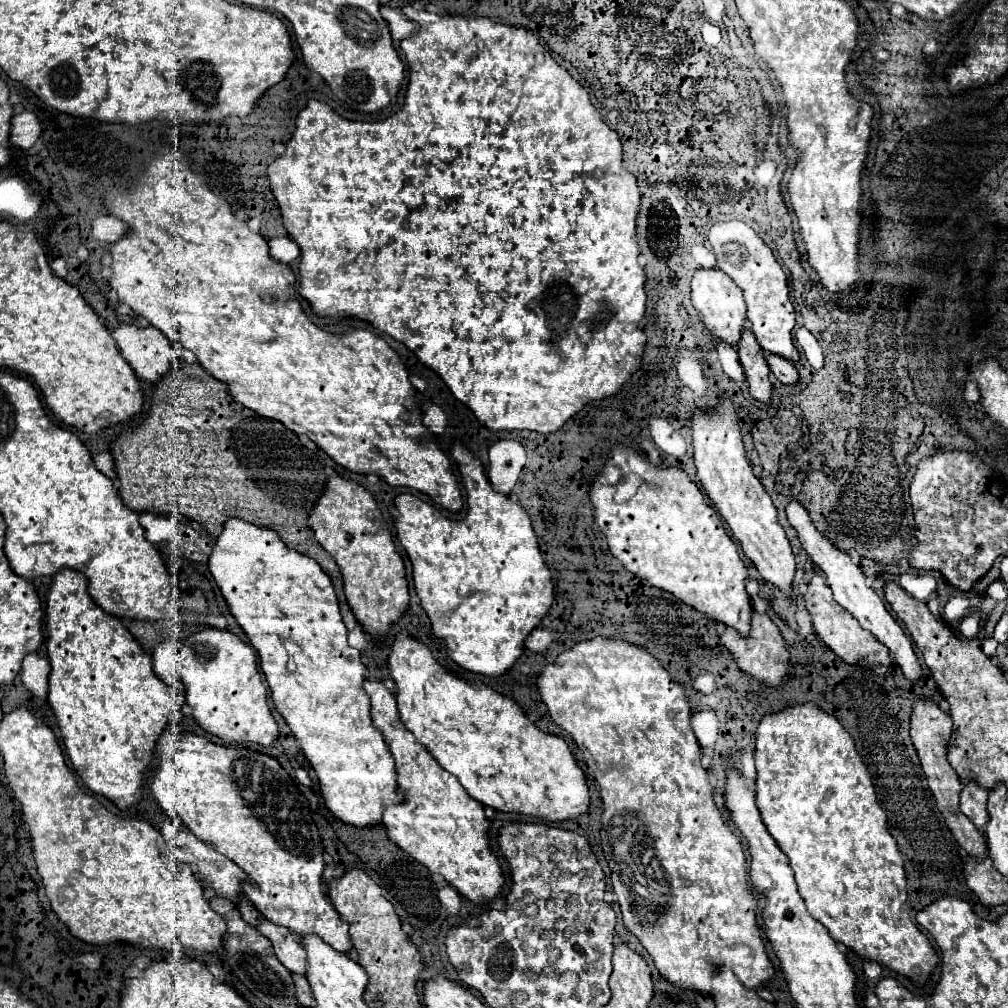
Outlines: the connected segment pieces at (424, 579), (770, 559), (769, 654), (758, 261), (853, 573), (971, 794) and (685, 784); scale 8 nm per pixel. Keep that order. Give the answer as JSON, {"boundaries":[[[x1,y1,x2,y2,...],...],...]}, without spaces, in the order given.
{"boundaries":[[[460,440,452,444,452,458,458,462,464,488,468,490,468,510,464,518,450,520,414,494,398,494,394,500,394,508,400,514,394,518,396,536,412,562,414,588,430,618,432,632,448,646,448,656,470,672,500,676,520,658,524,638,540,624,552,606,552,574,542,560,538,538,524,506,492,488,482,462]],[[720,396,714,408,694,406,692,414,686,420,686,426,692,430,692,448,698,480,702,482,706,496,712,500,712,506,726,520,726,524,742,544,744,554,758,568,762,580,778,586,790,596,790,586,796,570,794,554,784,528,776,520,776,508,760,480,754,476,754,470,746,458,734,402]],[[752,610,752,620,750,620,750,632,748,636,742,636,740,632,736,632,736,628,724,628,724,632,720,634,722,644,734,654,740,670,752,674,758,680,764,680,770,686,780,686,784,682,784,678,788,676,788,648,786,642,778,630,778,626,772,622,772,618,764,612,756,612]],[[722,220,716,222,710,232,708,240,716,252,718,266,736,280,736,284,744,290,746,300,746,320,748,328,754,332,762,350,784,356,786,360,796,362,798,350,792,342,792,328,796,324,794,306,788,296,788,280,782,266,776,262,770,246,766,246,754,228,750,228,742,220]],[[790,500,790,502,788,502,786,514,788,514,790,526,798,532,798,540,800,540,802,548,810,554,812,562,822,568,822,572,824,572,824,576,826,576,826,582,828,582,828,586,830,586,832,592,834,592,834,600,836,600,842,608,846,608,846,610,860,622,860,626,864,626,866,630,870,630,870,632,890,650,890,654,894,656,896,664,902,668,902,672,904,672,904,676,906,676,908,680,912,680,912,682,918,680,918,678,920,678,920,664,918,664,918,660,916,660,916,654,914,654,914,650,912,650,912,644,910,644,908,636,906,636,904,630,900,628,898,620,886,610,886,606,884,606,884,602,880,600,880,596,866,584,866,576,864,576,864,572,860,570,860,566,854,564,852,558,850,558,846,552,842,552,840,548,836,548,830,538,826,538,824,534,820,534,820,532,816,530,816,526,814,526,814,522,812,522,808,510,806,510,798,500]],[[976,780,964,784,960,792,960,810,972,820,972,824,978,830,984,830,984,824,988,822,988,812,986,812,986,800,988,800,988,790,976,784]],[[596,636,592,640,578,642,572,648,558,654,558,658,552,664,546,664,544,672,538,676,536,686,538,686,538,692,544,700,544,704,548,706,552,720,560,728,564,728,566,732,572,734,574,742,578,744,580,749,582,760,596,778,596,782,600,784,600,798,604,804,604,814,602,814,604,828,602,828,600,838,602,838,602,850,606,854,606,862,612,868,610,878,612,878,614,892,618,896,622,920,624,920,624,926,632,934,636,934,640,938,642,946,650,952,658,972,668,982,682,986,682,988,688,988,688,990,696,990,700,994,712,994,710,978,712,978,712,972,716,966,732,968,732,972,742,980,742,984,746,988,752,988,752,990,756,990,760,984,770,980,774,976,774,970,772,970,772,962,766,956,764,938,762,938,760,928,756,924,758,904,756,904,756,896,752,892,752,886,748,882,746,856,742,852,740,838,726,826,722,812,718,810,718,806,712,800,712,786,708,784,706,770,700,764,700,744,698,744,698,740,692,732,692,726,690,726,690,706,686,702,682,686,672,680,672,676,662,668,662,664,652,654,648,654,646,648,638,648,622,638,606,638,606,636]]]}

